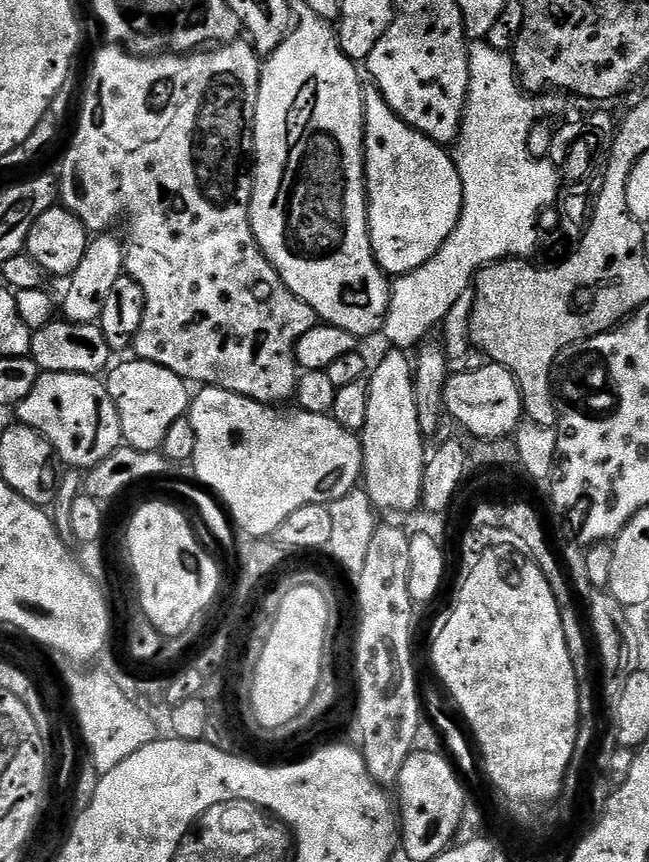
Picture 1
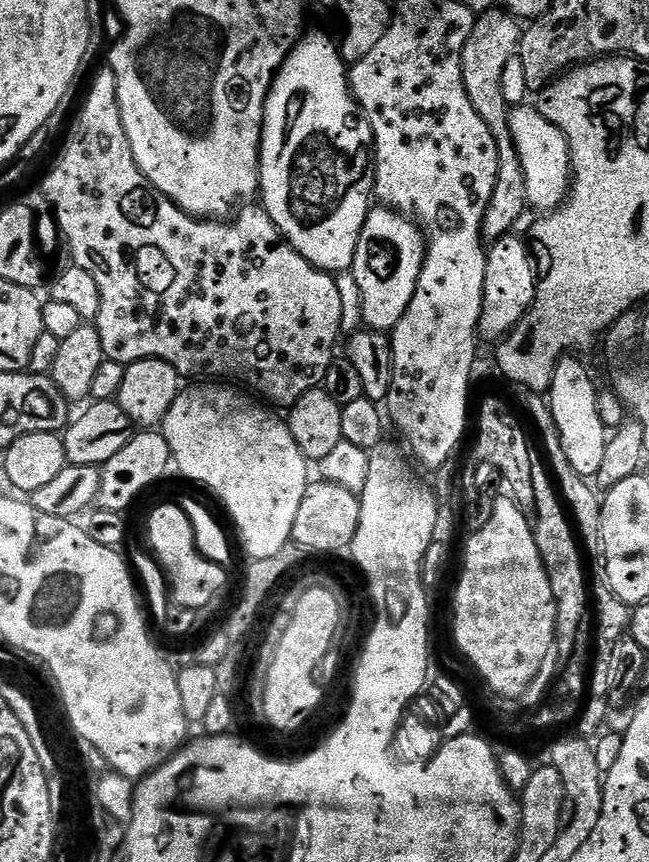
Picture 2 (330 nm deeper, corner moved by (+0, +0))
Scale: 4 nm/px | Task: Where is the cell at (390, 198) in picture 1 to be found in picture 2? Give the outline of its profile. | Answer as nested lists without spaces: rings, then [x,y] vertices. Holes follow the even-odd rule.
[[[376,206],[369,211],[366,222],[362,226],[362,234],[358,238],[350,275],[356,279],[356,285],[360,291],[360,314],[363,323],[371,331],[391,333],[402,318],[402,314],[406,314],[414,298],[414,290],[420,281],[420,271],[424,269],[425,251],[426,237],[415,220],[387,206]]]

